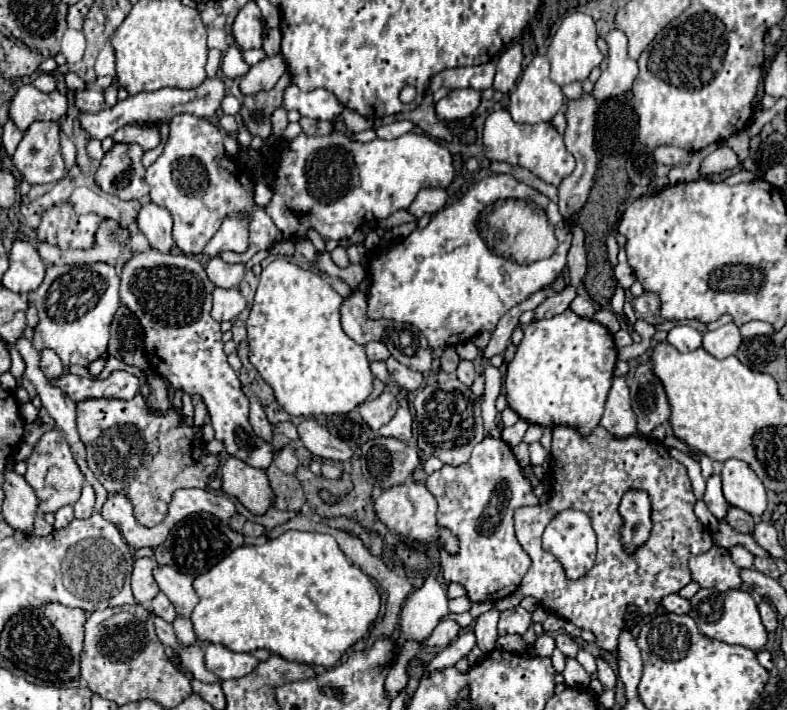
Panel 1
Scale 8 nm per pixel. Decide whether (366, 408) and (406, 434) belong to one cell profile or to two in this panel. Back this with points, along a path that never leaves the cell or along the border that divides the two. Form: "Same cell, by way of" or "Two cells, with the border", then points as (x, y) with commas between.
Two cells, with the border (378, 434), (380, 428), (388, 424), (388, 422), (390, 422), (390, 420), (394, 418), (401, 403)

